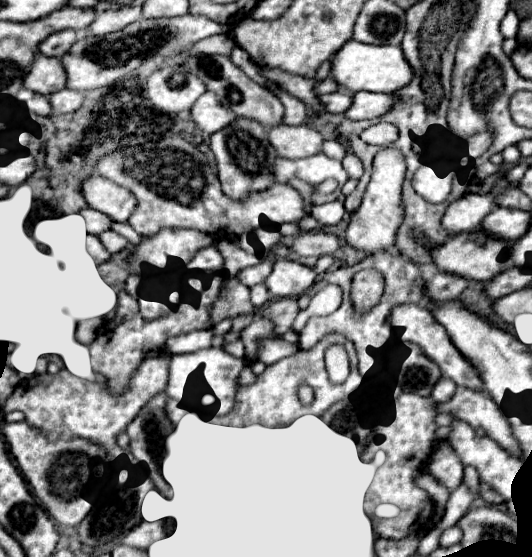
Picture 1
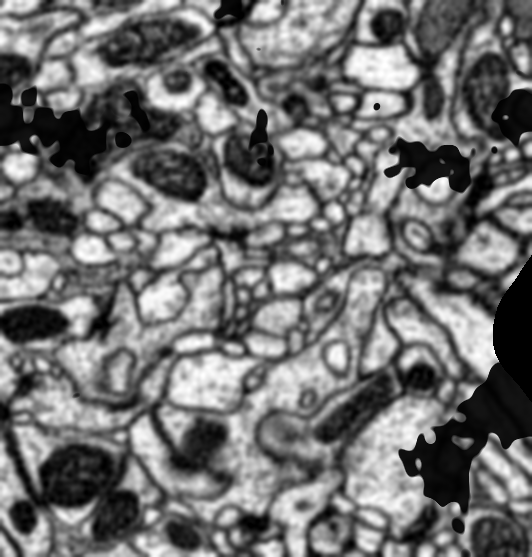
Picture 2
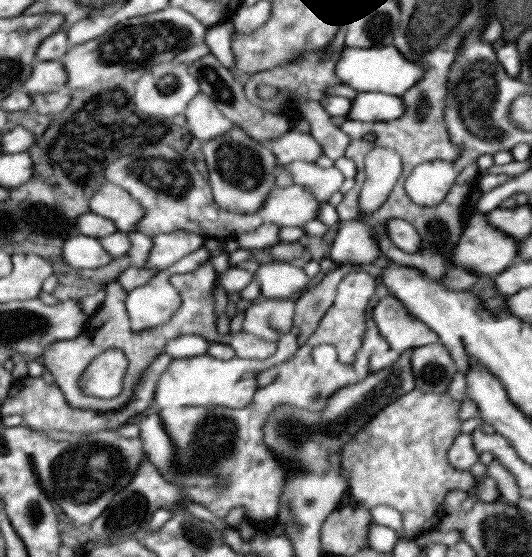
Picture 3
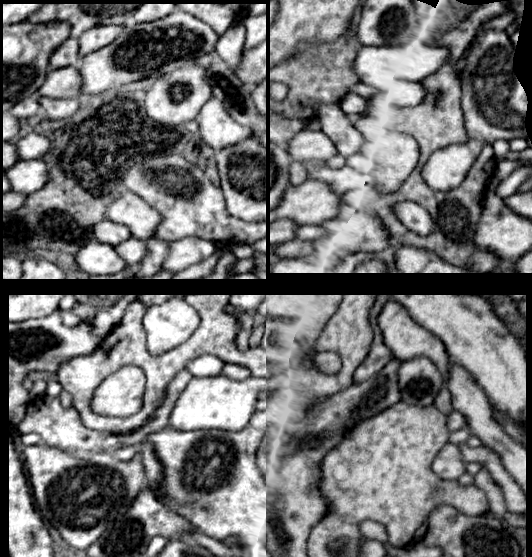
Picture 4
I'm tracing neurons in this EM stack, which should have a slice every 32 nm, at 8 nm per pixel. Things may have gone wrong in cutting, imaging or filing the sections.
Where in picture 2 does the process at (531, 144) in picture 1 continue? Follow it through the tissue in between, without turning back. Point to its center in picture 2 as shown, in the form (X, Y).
(530, 149)

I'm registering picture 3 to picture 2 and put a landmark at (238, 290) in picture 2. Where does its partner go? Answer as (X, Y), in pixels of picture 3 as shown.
(228, 293)

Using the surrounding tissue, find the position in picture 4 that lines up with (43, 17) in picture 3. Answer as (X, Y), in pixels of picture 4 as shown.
(54, 23)

